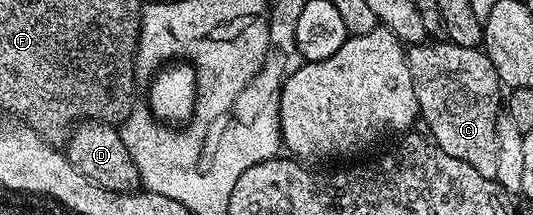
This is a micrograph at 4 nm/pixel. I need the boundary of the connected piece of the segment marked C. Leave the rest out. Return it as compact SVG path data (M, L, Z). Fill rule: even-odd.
M427 40L407 49L406 63L416 88L418 113L435 144L448 156L472 164L480 176L495 179L496 124L504 106L504 87L485 49L460 48L449 40Z

